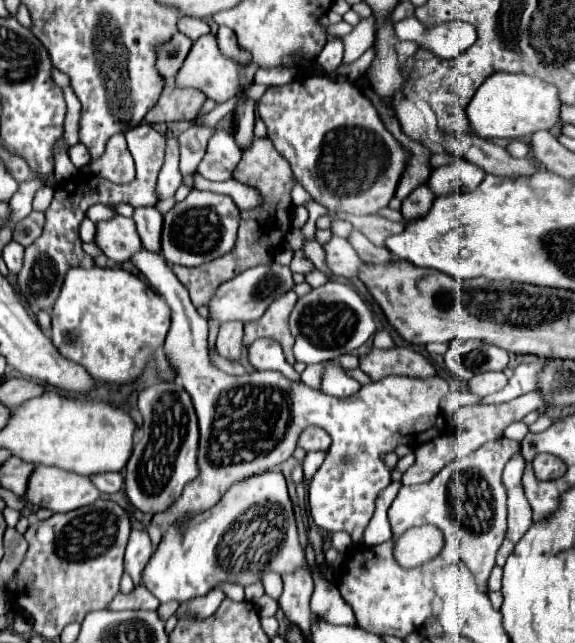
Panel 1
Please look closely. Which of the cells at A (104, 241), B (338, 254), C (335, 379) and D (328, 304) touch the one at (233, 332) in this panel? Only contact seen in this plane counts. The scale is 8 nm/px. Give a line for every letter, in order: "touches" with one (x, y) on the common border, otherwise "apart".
A: apart
B: apart
C: apart
D: apart

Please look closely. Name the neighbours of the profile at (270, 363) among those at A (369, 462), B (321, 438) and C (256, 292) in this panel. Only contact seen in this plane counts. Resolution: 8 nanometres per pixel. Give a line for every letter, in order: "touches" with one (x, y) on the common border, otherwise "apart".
A: touches (277, 371)
B: apart
C: apart

